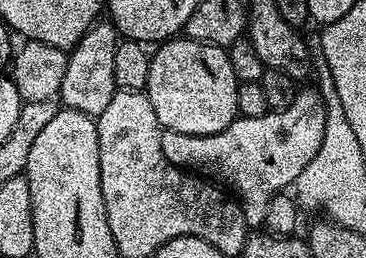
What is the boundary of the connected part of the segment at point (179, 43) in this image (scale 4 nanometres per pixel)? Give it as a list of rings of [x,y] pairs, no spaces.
[[[173,37],[151,52],[152,64],[146,94],[161,128],[174,133],[213,135],[238,117],[238,80],[230,69],[228,52],[213,43]]]

